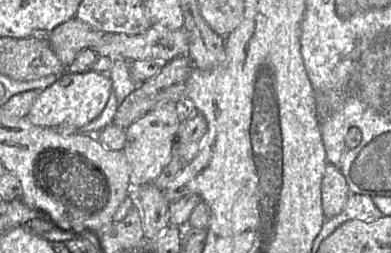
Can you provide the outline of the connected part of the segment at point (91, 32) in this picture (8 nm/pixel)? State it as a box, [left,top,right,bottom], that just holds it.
[47,17,105,68]

